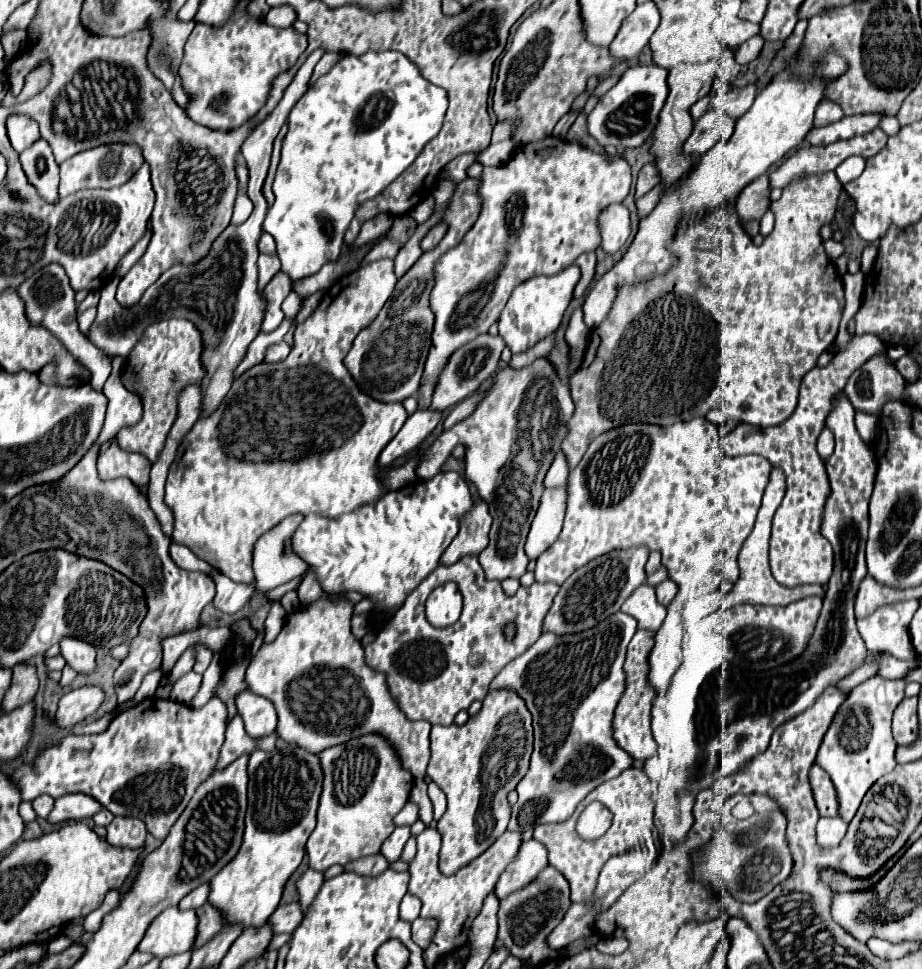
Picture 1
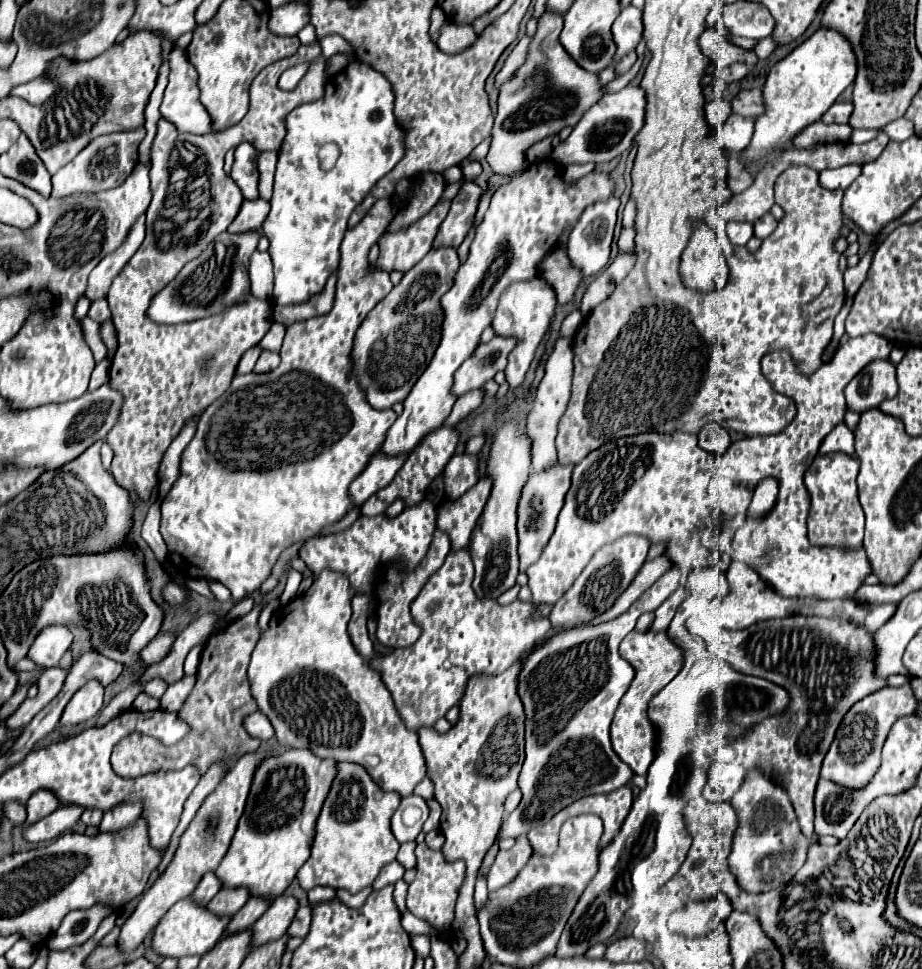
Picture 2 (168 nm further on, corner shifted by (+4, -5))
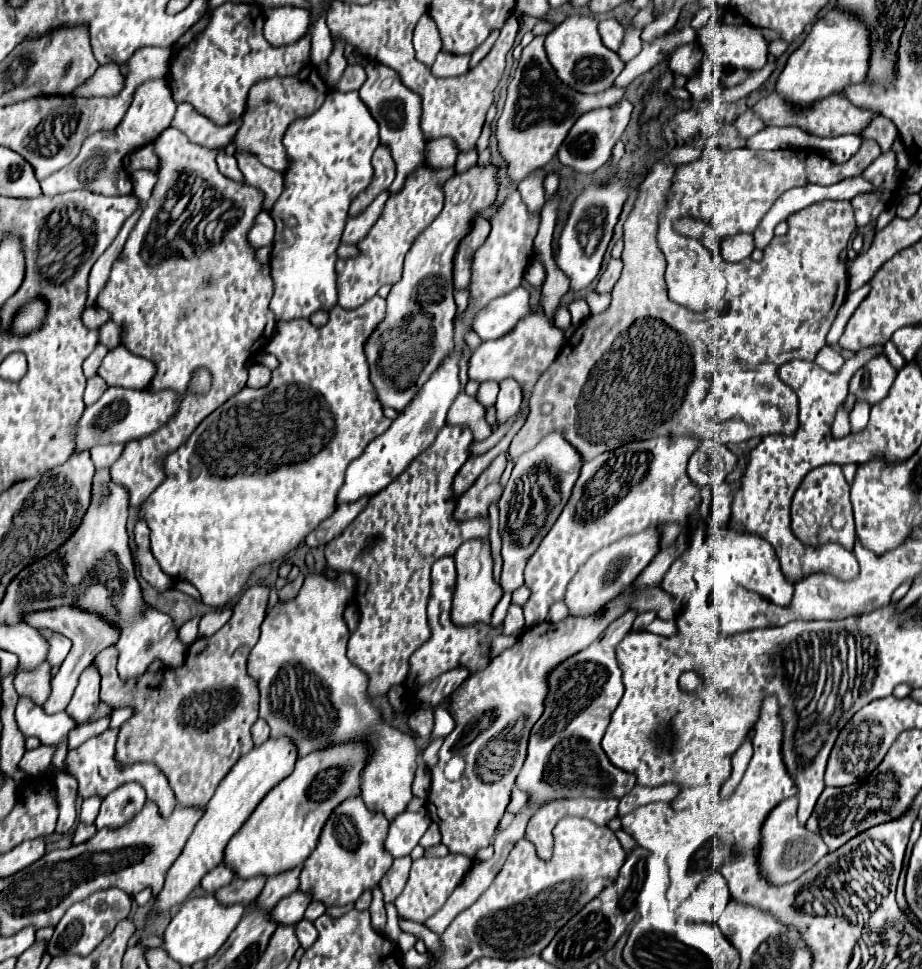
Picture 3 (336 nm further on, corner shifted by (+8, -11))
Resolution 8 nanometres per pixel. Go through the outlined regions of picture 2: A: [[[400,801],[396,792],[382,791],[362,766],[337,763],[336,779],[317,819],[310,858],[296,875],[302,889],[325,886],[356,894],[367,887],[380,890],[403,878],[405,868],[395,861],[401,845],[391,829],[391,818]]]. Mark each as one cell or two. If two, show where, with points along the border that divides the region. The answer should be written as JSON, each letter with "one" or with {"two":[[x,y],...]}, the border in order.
{"A":{"two":[[394,861],[392,860],[388,863],[377,874],[370,884],[371,886]]}}

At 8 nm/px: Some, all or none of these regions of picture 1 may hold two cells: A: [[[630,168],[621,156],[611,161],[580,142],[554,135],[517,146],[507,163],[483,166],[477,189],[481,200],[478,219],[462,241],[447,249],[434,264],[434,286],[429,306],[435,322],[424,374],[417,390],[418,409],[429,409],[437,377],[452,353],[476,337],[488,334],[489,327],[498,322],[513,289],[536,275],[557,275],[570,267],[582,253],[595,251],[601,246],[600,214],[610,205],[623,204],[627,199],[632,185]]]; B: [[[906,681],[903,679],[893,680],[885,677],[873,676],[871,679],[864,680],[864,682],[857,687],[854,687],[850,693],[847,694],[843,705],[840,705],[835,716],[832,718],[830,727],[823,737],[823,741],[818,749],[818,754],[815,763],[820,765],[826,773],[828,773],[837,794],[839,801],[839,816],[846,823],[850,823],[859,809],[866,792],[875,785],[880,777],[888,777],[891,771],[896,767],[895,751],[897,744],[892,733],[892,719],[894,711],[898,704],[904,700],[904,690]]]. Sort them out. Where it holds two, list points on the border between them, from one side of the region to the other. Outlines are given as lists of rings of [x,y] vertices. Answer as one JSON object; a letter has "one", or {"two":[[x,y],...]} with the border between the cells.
{"A":"one","B":"one"}

